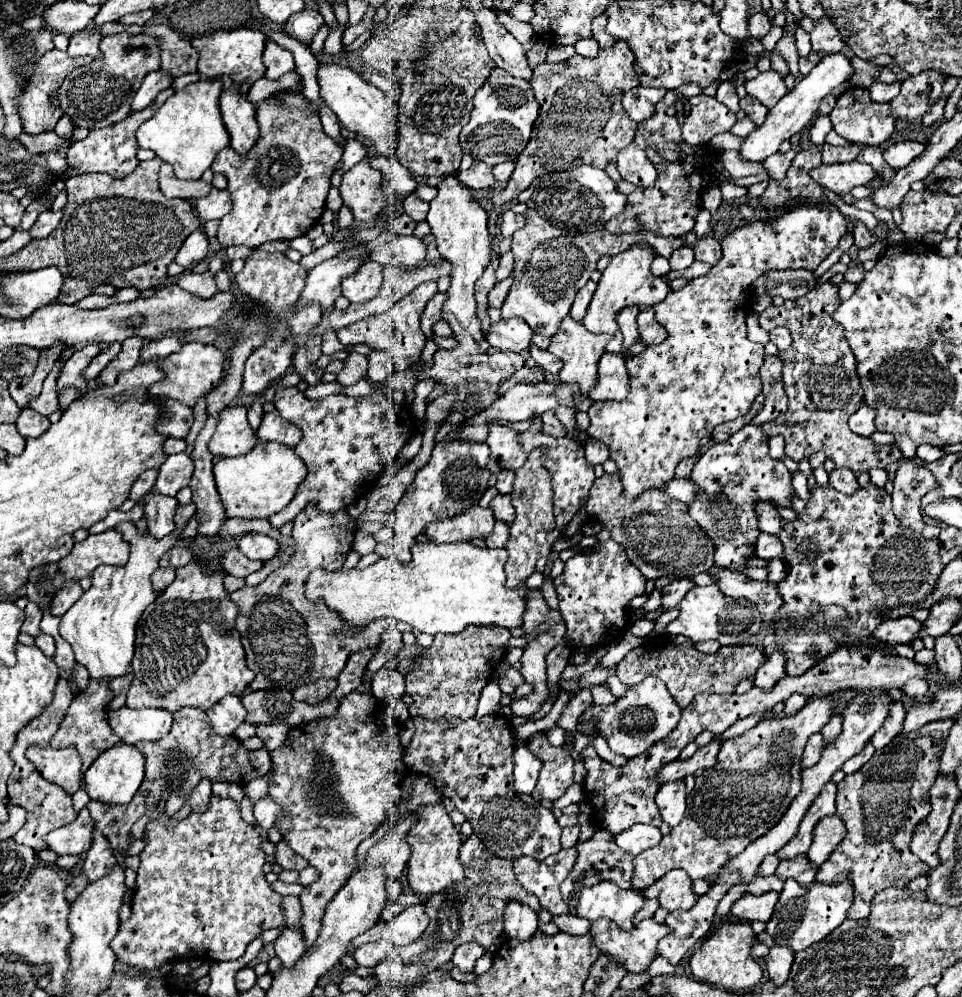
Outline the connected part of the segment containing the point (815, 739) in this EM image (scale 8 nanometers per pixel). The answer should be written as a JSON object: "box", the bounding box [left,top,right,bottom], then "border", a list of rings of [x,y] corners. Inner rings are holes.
{"box":[802,734,824,768],"border":[[[812,734],[806,748],[804,748],[804,756],[802,756],[802,766],[804,768],[812,768],[820,756],[822,756],[822,750],[824,750],[824,742],[822,742],[822,736],[820,734]]]}

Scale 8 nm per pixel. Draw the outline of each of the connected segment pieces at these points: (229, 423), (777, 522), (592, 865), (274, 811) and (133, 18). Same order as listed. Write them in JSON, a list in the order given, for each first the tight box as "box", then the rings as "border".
[{"box":[208,406,256,456],"border":[[[234,406],[220,412],[216,432],[208,442],[208,450],[214,456],[240,456],[256,444],[256,434],[248,426],[246,408]]]},{"box":[758,504,784,534],"border":[[[758,504],[758,516],[760,516],[760,530],[768,534],[778,534],[784,528],[784,520],[778,514],[778,510],[772,504]]]},{"box":[560,828,632,908],"border":[[[600,828],[600,830],[596,830],[596,834],[590,840],[576,842],[576,850],[578,850],[576,866],[572,868],[568,880],[564,880],[564,884],[560,886],[560,892],[564,896],[564,902],[570,908],[576,908],[578,906],[578,896],[580,896],[580,890],[582,888],[594,886],[594,884],[598,884],[602,880],[614,882],[620,888],[630,888],[628,886],[628,880],[632,878],[632,856],[628,856],[626,852],[620,852],[620,848],[616,848],[614,836],[608,830],[602,830]]]},{"box":[254,796,284,830],"border":[[[264,796],[254,804],[254,818],[264,830],[270,830],[280,814],[284,814],[284,808],[276,804],[270,796]]]},{"box":[118,10,154,26],"border":[[[146,10],[146,12],[138,12],[138,14],[128,14],[128,16],[124,16],[124,18],[120,18],[118,22],[120,24],[138,24],[138,26],[144,26],[150,18],[154,16],[154,10]]]}]

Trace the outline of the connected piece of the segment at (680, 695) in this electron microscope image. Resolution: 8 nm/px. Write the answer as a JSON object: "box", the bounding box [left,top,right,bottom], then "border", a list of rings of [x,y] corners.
{"box":[616,636,766,708],"border":[[[658,636],[644,646],[630,650],[622,662],[616,666],[616,674],[622,684],[632,686],[642,680],[646,674],[656,674],[662,678],[678,702],[680,708],[686,708],[696,694],[714,692],[714,694],[732,694],[736,684],[748,676],[752,676],[760,664],[764,664],[766,656],[756,646],[722,646],[716,654],[698,652],[694,642],[686,636]]]}

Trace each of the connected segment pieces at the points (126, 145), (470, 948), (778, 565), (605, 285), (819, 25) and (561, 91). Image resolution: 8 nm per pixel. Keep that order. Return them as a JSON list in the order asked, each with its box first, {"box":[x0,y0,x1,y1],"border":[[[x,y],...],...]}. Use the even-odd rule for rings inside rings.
[{"box":[68,106,158,178],"border":[[[148,106],[142,112],[134,112],[130,116],[126,116],[120,124],[110,126],[110,128],[94,128],[88,132],[88,136],[84,140],[78,140],[70,146],[68,150],[68,162],[70,168],[74,170],[74,174],[84,174],[84,172],[108,172],[116,178],[126,176],[128,172],[132,172],[138,166],[138,158],[136,158],[136,136],[134,132],[138,130],[138,126],[142,122],[146,122],[148,118],[152,118],[156,114],[158,106]]]},{"box":[452,942,484,972],"border":[[[468,942],[462,944],[460,948],[456,948],[454,956],[452,956],[452,964],[456,968],[460,968],[462,972],[472,972],[474,970],[474,962],[484,954],[484,948],[478,942]]]},{"box":[768,558,786,582],"border":[[[778,558],[776,560],[770,560],[768,572],[770,572],[770,576],[768,576],[770,582],[780,582],[786,576],[786,564],[782,560],[778,560]]]},{"box":[582,244,670,354],"border":[[[638,244],[638,246],[628,248],[622,254],[614,256],[612,262],[608,264],[608,268],[602,272],[602,278],[600,278],[598,288],[592,296],[592,302],[586,310],[586,316],[582,318],[582,324],[592,334],[610,334],[612,336],[612,340],[608,342],[610,352],[616,352],[616,354],[622,352],[622,336],[620,336],[620,330],[616,324],[618,312],[628,306],[636,306],[636,304],[652,304],[654,306],[660,300],[664,300],[664,296],[670,292],[668,282],[652,276],[652,272],[650,272],[652,260],[654,260],[652,248],[644,248],[642,244]]]},{"box":[800,16,844,54],"border":[[[824,16],[820,20],[812,20],[812,18],[802,18],[800,26],[810,34],[812,40],[812,50],[822,54],[834,54],[840,52],[844,48],[844,40],[842,36],[836,32],[836,26],[832,26],[832,22]]]},{"box":[476,40,638,336],"border":[[[618,40],[610,48],[604,48],[598,52],[596,58],[584,58],[574,54],[566,62],[550,64],[544,62],[534,68],[532,78],[532,90],[540,104],[538,120],[532,128],[532,138],[528,146],[522,150],[522,154],[516,160],[516,168],[502,192],[498,192],[492,198],[492,212],[488,220],[490,230],[490,262],[484,270],[484,274],[476,282],[476,302],[478,302],[478,320],[482,320],[482,332],[484,336],[490,330],[490,318],[486,314],[486,294],[496,284],[494,272],[498,268],[500,254],[496,252],[496,220],[500,216],[500,210],[504,210],[506,202],[514,200],[522,190],[526,190],[534,178],[560,172],[560,170],[572,170],[582,164],[590,164],[594,168],[606,170],[606,166],[616,164],[616,156],[620,150],[624,150],[636,134],[636,124],[624,116],[622,108],[622,96],[638,86],[636,74],[634,74],[634,54],[630,46],[624,40]]]}]

